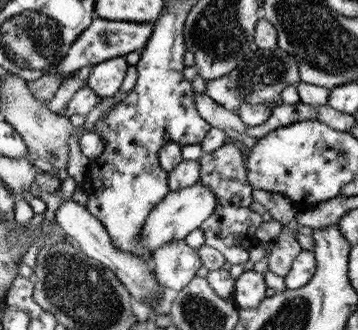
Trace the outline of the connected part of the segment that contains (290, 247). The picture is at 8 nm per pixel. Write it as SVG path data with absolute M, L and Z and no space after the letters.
M296 219L291 220L287 224L283 224L283 229L278 238L275 238L276 245L268 256L266 262L267 267L271 272L277 276L284 276L290 271L292 262L295 257L302 251L296 236L298 234L299 226Z

